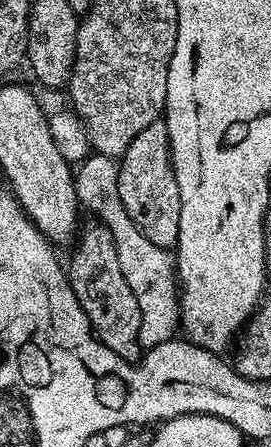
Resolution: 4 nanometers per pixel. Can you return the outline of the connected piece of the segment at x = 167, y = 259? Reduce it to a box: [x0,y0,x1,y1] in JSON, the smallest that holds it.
[74,153,180,350]

